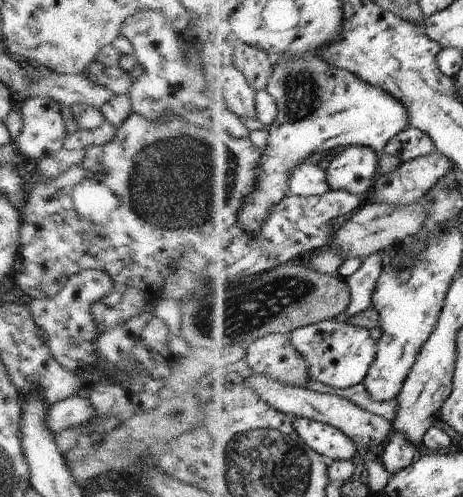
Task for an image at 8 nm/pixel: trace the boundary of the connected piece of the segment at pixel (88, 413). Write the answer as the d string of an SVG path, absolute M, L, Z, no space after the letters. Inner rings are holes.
M76 394L54 403L48 411L47 423L56 436L71 426L86 423L96 416L97 410L92 401Z

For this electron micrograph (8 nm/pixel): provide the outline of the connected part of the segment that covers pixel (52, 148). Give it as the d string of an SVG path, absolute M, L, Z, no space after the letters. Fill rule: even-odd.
M50 96L27 98L20 108L23 125L14 139L22 159L38 162L63 148L67 132L60 113L61 104Z

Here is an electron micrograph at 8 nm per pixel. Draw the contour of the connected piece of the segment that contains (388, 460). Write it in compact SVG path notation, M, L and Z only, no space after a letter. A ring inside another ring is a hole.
M398 432L393 434L387 443L382 462L390 477L405 471L418 460L417 449L405 434Z

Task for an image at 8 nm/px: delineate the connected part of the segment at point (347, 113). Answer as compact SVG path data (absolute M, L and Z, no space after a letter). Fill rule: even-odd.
M306 54L304 57L300 59L288 59L285 61L276 62L276 67L274 74L272 75L270 84L267 88L278 101L280 107L280 114L278 120L275 122L274 126L270 127L271 137L269 138L269 143L267 147L262 148L262 152L264 154L263 163L260 165L260 169L262 172L260 173L260 178L257 184L257 187L251 191L251 193L245 198L245 202L241 211L239 212L239 222L238 229L240 232L250 232L252 235L256 235L257 233L261 233L265 228L265 224L267 223L267 219L273 214L275 209L285 200L286 190L291 188L291 179L293 178L294 171L297 170L298 167L308 162L310 158L312 158L312 154L321 154L325 155L329 153L330 150L338 150L338 148L348 148L349 146L354 145L366 145L367 147L372 147L375 149L378 154L386 152L387 144L402 131L410 128L410 115L406 105L403 101L398 100L392 93L386 92L381 88L376 88L372 86L369 82L363 81L357 74L353 72L347 71L346 69L336 68L334 65L331 65L327 60L322 59L316 55L308 55Z

